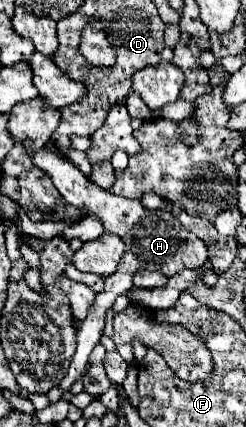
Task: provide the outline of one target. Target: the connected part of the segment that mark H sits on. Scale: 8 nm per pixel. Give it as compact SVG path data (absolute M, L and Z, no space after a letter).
M24 146L30 160L34 160L34 166L38 166L40 170L44 170L54 186L58 188L58 192L64 196L66 202L70 202L72 206L84 208L88 214L98 214L104 222L104 230L108 234L116 234L124 240L126 250L122 256L122 262L118 266L118 270L110 276L106 276L104 280L104 292L96 294L96 302L90 308L88 318L78 326L78 348L76 354L72 356L70 368L66 378L58 384L60 390L68 392L70 386L82 376L86 364L88 364L88 356L92 352L92 348L100 342L102 330L104 330L104 316L106 310L112 308L114 300L118 294L128 292L134 284L132 284L132 276L136 270L160 270L164 272L168 278L186 270L186 268L200 268L206 258L208 258L208 246L192 232L188 232L186 228L182 228L180 220L166 210L148 210L142 206L140 200L128 200L122 196L112 194L110 190L104 190L96 184L92 184L72 162L68 162L66 158L58 158L58 154L50 154L50 150L42 148L42 150L30 150L30 146Z

